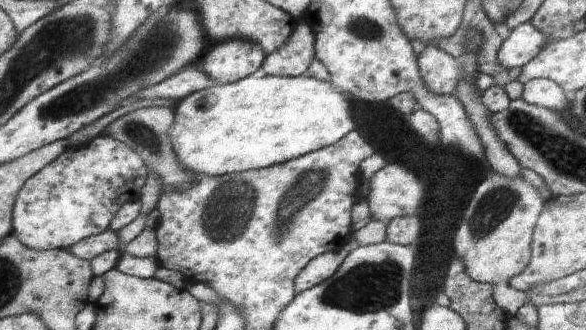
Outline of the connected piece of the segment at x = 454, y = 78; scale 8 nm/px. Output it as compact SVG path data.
M426 45L417 57L420 77L428 91L436 95L456 94L460 83L460 62L437 45Z

